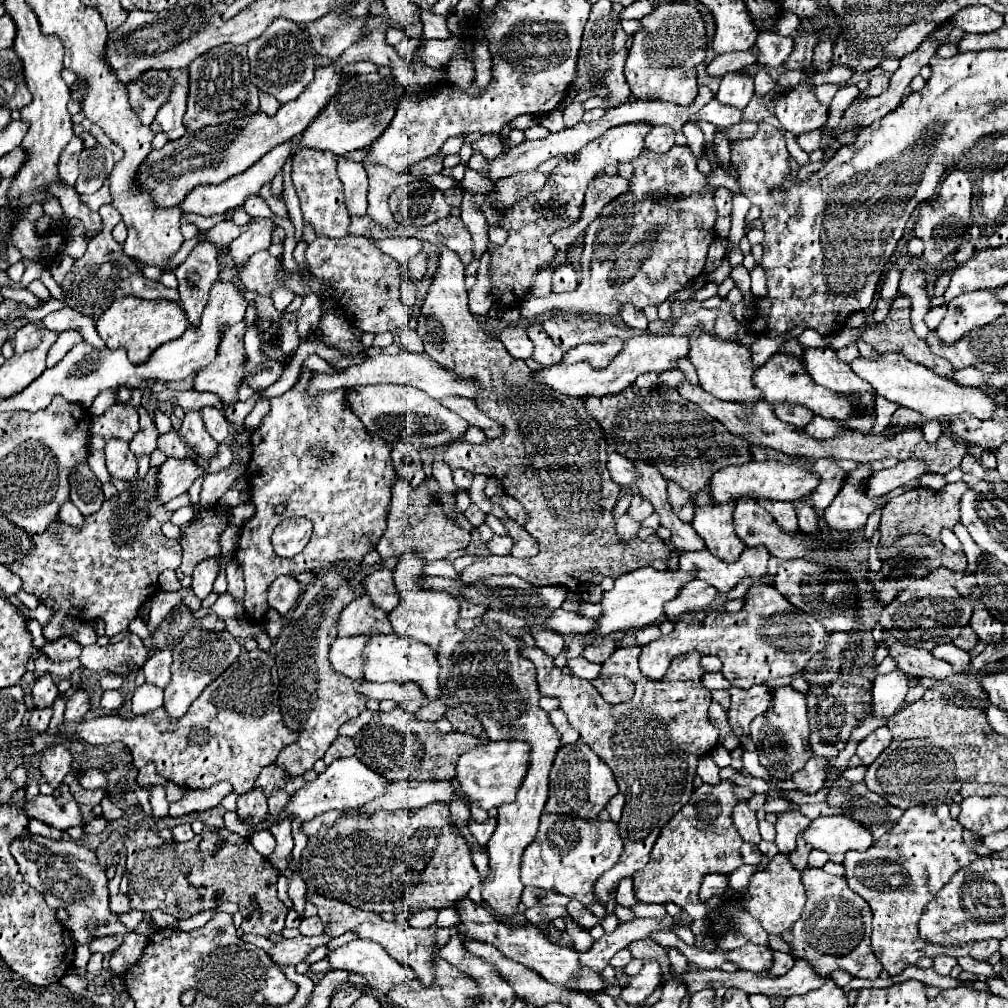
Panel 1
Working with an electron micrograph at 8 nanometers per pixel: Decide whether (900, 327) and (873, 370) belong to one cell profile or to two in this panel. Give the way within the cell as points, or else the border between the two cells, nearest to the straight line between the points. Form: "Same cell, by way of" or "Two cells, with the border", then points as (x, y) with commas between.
Two cells, with the border (879, 354), (899, 353), (912, 361), (912, 363), (924, 365), (924, 367), (932, 370), (936, 375), (940, 375), (940, 377), (950, 378)

